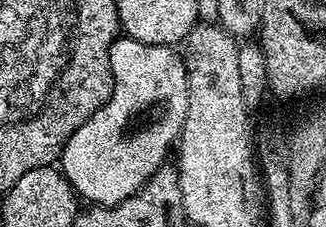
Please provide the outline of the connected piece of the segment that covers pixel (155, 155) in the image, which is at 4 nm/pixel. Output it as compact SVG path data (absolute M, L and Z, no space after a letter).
M119 38L115 40L110 48L110 69L112 70L112 78L114 79L114 89L108 98L108 102L104 102L104 106L100 106L100 110L96 110L92 114L92 118L88 118L88 122L84 122L84 126L80 126L76 130L76 134L72 134L72 138L68 138L68 142L62 148L60 157L60 171L75 192L83 201L89 202L94 206L103 208L114 208L120 202L124 202L129 196L134 196L141 190L144 185L151 180L156 173L167 163L166 155L171 155L172 149L177 145L181 135L182 127L186 122L188 114L188 78L186 77L186 62L181 55L178 56L173 47L168 44L149 44L148 42L140 42L129 38Z

